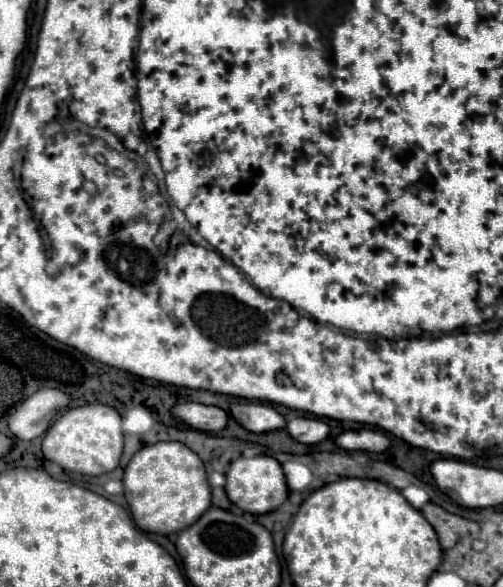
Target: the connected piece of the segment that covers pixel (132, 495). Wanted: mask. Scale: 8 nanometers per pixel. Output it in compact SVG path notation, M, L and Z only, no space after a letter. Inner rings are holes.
M157 442L141 448L127 464L125 500L143 532L171 534L191 526L211 506L211 486L201 458L183 442ZM149 528L149 530L147 530Z

